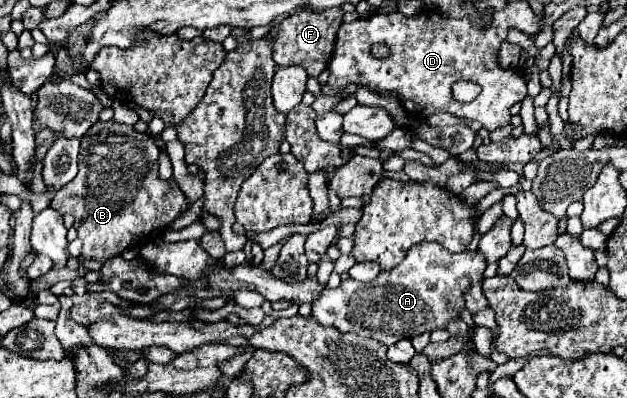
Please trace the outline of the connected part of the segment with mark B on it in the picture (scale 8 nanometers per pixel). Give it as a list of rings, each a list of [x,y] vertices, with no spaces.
[[[95,122],[81,138],[79,174],[61,188],[51,206],[61,214],[75,216],[75,228],[83,242],[81,256],[85,260],[103,262],[121,254],[129,246],[141,246],[161,236],[167,226],[187,212],[189,200],[175,178],[161,180],[157,172],[159,148],[147,134],[139,134],[133,126]]]

